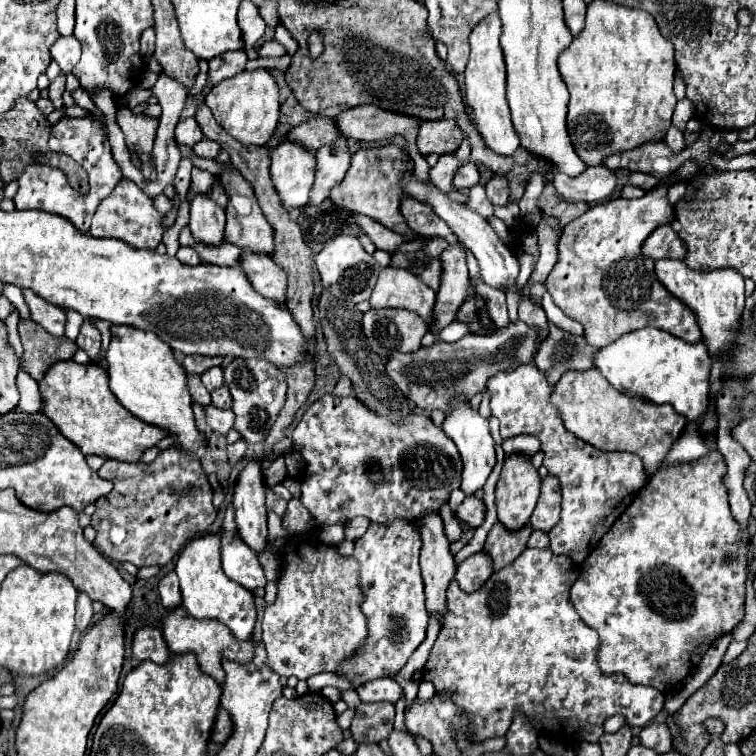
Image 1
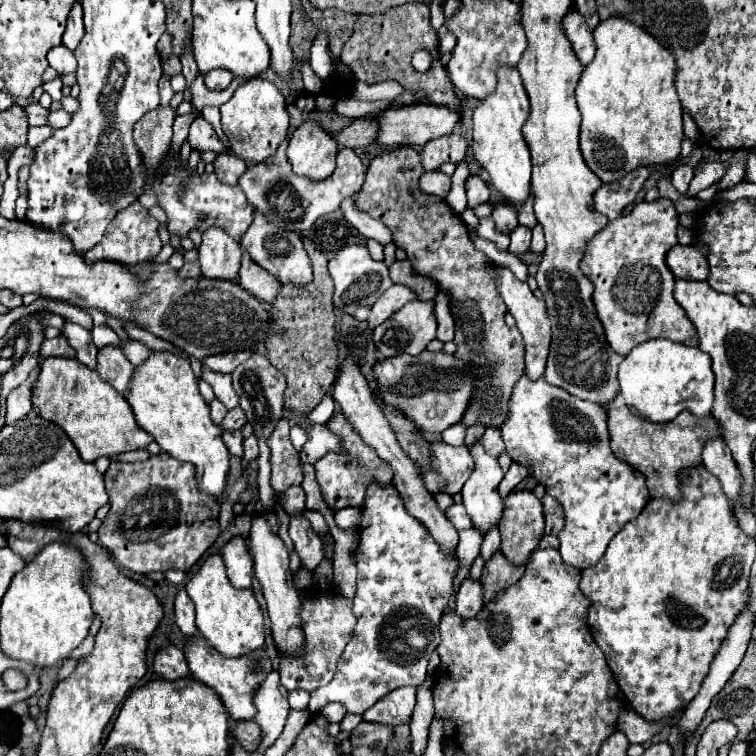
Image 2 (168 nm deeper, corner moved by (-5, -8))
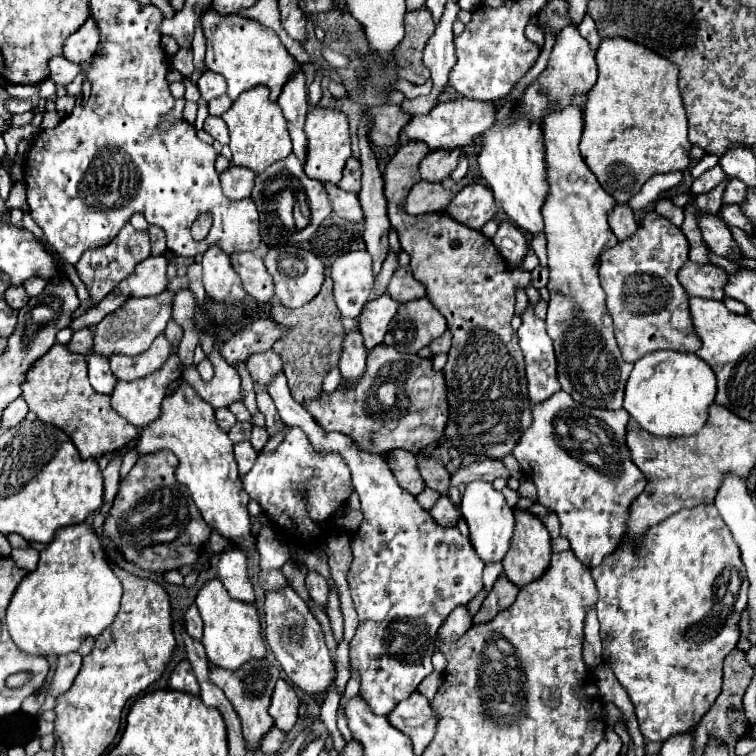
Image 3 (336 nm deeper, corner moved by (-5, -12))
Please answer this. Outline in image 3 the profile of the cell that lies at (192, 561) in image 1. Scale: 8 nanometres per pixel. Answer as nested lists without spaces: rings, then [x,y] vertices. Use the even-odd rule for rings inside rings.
[[[218,578],[204,584],[204,588],[196,596],[196,606],[204,620],[202,644],[206,648],[208,660],[214,666],[226,668],[226,670],[236,670],[252,658],[260,660],[266,656],[266,644],[262,640],[262,628],[260,628],[260,618],[258,618],[256,606],[232,600],[228,596],[224,584],[220,584]]]

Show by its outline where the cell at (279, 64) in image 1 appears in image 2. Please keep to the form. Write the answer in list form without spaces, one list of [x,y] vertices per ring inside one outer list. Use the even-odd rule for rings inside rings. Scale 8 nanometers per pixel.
[[[200,74],[198,80],[194,80],[194,84],[192,84],[192,104],[194,104],[198,110],[202,110],[202,108],[206,108],[206,106],[222,106],[222,104],[234,94],[234,88],[236,88],[238,84],[244,84],[244,82],[246,82],[244,78],[234,78],[228,90],[212,92],[212,90],[208,90],[208,88],[204,86],[202,74]]]

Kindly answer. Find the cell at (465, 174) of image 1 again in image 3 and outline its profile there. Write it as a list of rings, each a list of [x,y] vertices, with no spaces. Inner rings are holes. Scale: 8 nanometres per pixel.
[[[470,184],[454,196],[446,212],[460,224],[472,230],[480,230],[488,220],[496,216],[498,206],[490,188],[482,184]]]

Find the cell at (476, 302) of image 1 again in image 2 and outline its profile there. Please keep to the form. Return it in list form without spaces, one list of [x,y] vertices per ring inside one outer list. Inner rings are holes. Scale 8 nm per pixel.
[[[402,146],[392,152],[384,152],[370,160],[364,186],[354,196],[354,204],[372,218],[384,222],[394,236],[394,244],[408,254],[414,270],[434,278],[438,286],[450,294],[452,316],[456,320],[454,342],[458,346],[454,354],[460,360],[474,362],[476,366],[488,366],[490,370],[476,382],[474,398],[462,422],[466,426],[502,426],[512,388],[524,370],[522,336],[504,324],[506,304],[500,300],[496,286],[486,272],[486,254],[474,248],[464,222],[442,198],[420,192],[418,180],[422,174],[424,168],[416,148]]]

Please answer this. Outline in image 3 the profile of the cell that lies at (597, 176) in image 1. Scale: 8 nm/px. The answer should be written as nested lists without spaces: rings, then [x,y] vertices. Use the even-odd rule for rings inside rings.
[[[624,204],[624,206],[616,206],[610,216],[608,216],[608,222],[610,222],[610,228],[614,232],[614,236],[622,242],[622,240],[628,240],[636,228],[638,228],[638,222],[632,214],[632,210]]]

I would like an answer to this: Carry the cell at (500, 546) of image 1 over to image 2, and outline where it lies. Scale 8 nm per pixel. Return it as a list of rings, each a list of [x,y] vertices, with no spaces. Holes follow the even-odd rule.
[[[498,550],[490,560],[486,560],[484,570],[482,570],[484,600],[488,602],[490,598],[494,598],[494,594],[498,590],[504,590],[510,584],[518,582],[522,578],[522,574],[524,574],[524,568],[510,564],[510,560],[506,560],[506,556]],[[486,572],[488,572],[488,576],[486,576]]]

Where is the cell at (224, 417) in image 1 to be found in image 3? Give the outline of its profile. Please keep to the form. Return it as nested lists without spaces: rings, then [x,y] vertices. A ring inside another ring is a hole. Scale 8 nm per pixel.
[[[240,442],[234,446],[234,454],[236,454],[236,462],[238,462],[238,470],[240,470],[240,476],[248,474],[252,464],[256,462],[256,456],[258,452],[252,448],[250,442]]]

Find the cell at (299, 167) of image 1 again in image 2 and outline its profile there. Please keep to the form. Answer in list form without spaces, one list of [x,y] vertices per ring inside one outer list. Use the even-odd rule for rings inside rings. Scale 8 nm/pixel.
[[[304,122],[290,138],[286,156],[296,176],[324,180],[336,166],[336,142],[316,122]]]

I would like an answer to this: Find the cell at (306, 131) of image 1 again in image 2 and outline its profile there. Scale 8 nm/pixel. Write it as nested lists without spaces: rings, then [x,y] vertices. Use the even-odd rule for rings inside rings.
[[[358,118],[350,126],[332,134],[332,138],[338,144],[338,148],[354,148],[356,150],[356,148],[372,144],[374,138],[376,138],[376,130],[378,130],[376,120]]]

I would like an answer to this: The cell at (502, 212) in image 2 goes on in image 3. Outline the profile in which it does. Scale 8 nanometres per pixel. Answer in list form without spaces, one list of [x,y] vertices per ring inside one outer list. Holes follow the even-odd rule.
[[[502,222],[496,236],[492,238],[494,246],[498,248],[498,252],[506,258],[506,262],[520,266],[520,262],[524,260],[524,256],[528,254],[528,242],[526,236],[520,228],[516,228],[512,222]]]

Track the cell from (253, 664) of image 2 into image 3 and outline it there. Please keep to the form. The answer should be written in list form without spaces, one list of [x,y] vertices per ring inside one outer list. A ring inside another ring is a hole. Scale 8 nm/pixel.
[[[250,660],[248,664],[244,664],[244,668],[238,670],[224,670],[224,668],[212,668],[210,670],[210,680],[224,690],[226,698],[232,702],[236,714],[242,720],[242,732],[244,732],[244,740],[246,740],[246,748],[248,750],[258,750],[260,748],[260,740],[264,738],[264,732],[270,732],[270,728],[274,726],[272,716],[268,714],[270,708],[270,698],[274,692],[274,684],[278,680],[278,668],[264,660]]]

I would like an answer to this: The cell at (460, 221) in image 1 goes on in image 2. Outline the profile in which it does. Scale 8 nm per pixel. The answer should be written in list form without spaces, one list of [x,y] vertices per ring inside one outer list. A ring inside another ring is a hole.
[[[492,264],[490,266],[490,274],[496,282],[496,288],[500,292],[500,298],[506,302],[508,312],[516,318],[516,326],[524,338],[524,346],[526,346],[526,374],[536,380],[544,374],[544,366],[546,366],[546,356],[548,356],[548,346],[550,346],[550,320],[548,320],[548,308],[544,304],[544,300],[538,300],[532,290],[528,288],[526,282],[520,282],[510,268],[500,266],[500,264]]]

